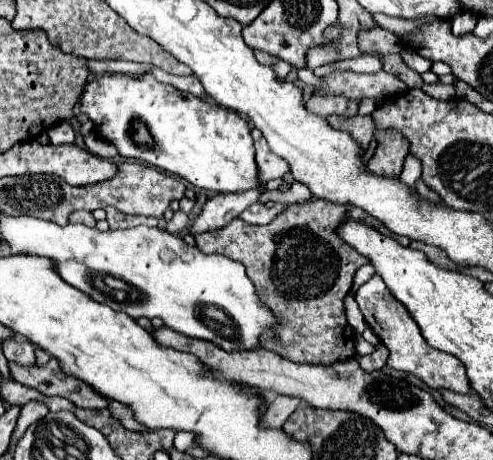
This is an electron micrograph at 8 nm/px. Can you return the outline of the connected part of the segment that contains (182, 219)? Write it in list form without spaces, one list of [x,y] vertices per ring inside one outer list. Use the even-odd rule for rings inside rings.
[[[177,211],[173,215],[173,219],[167,223],[167,231],[173,233],[173,235],[179,235],[187,225],[189,225],[189,217],[183,211]]]

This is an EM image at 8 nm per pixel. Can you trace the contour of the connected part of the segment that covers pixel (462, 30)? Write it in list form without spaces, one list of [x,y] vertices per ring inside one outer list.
[[[463,11],[463,13],[459,13],[459,15],[455,15],[455,17],[451,17],[451,31],[453,31],[453,35],[465,35],[465,33],[471,33],[473,29],[475,29],[475,25],[477,25],[477,15],[473,15],[473,13],[469,13],[469,11]]]

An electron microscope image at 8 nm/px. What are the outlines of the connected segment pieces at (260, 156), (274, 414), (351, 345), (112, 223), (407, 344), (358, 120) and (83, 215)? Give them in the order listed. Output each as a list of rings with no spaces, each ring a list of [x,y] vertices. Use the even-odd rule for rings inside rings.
[[[263,137],[259,141],[255,141],[255,161],[257,161],[257,177],[261,177],[261,181],[279,179],[279,177],[283,177],[283,173],[289,171],[287,161],[283,161],[275,153],[271,153],[271,149],[267,147],[267,141]]]
[[[277,395],[273,399],[273,403],[269,401],[267,411],[261,415],[261,427],[263,429],[281,429],[285,419],[297,409],[299,399],[297,397],[285,397],[285,395]]]
[[[311,199],[307,203],[289,205],[269,225],[247,225],[243,219],[233,219],[229,225],[221,229],[195,233],[197,247],[203,253],[227,255],[229,259],[243,263],[247,277],[253,281],[261,301],[269,305],[277,313],[277,317],[283,319],[283,325],[281,329],[277,329],[277,333],[263,335],[261,341],[265,349],[281,353],[283,357],[289,357],[289,361],[309,363],[309,365],[331,365],[337,361],[353,359],[357,355],[355,333],[345,319],[343,299],[351,291],[355,271],[361,265],[365,265],[367,259],[359,255],[355,249],[351,249],[349,245],[345,245],[345,241],[341,241],[335,235],[335,227],[347,217],[349,211],[359,211],[359,219],[365,223],[369,221],[369,225],[375,221],[373,215],[367,215],[363,209],[353,207],[349,203],[341,205],[341,203],[329,203],[323,199]]]
[[[113,207],[107,209],[107,223],[109,223],[109,229],[127,229],[127,227],[137,227],[137,225],[157,227],[157,219],[153,219],[153,217],[123,215],[123,213],[119,213],[119,211],[113,209]]]
[[[373,275],[367,283],[363,283],[359,287],[355,301],[359,303],[359,309],[361,309],[367,325],[373,329],[373,333],[377,333],[377,337],[389,349],[389,353],[391,353],[389,361],[387,361],[389,367],[419,377],[431,389],[447,389],[447,391],[461,393],[461,395],[471,393],[471,383],[465,375],[465,365],[455,355],[435,351],[433,347],[427,345],[417,323],[411,319],[409,311],[401,303],[397,303],[395,297],[391,297],[387,285],[383,283],[383,279],[379,275]]]
[[[333,115],[333,117],[329,117],[327,121],[329,121],[329,125],[331,125],[333,129],[349,131],[351,137],[353,137],[353,141],[357,141],[357,145],[359,145],[361,151],[365,151],[365,149],[369,147],[371,139],[373,139],[373,135],[375,135],[375,125],[373,125],[373,119],[371,119],[369,115],[367,115],[367,117],[355,115],[355,117],[349,117],[349,119],[345,119],[345,117],[335,117],[335,115]]]
[[[75,211],[69,215],[69,223],[83,223],[87,227],[95,227],[97,221],[93,219],[93,215],[89,211]]]

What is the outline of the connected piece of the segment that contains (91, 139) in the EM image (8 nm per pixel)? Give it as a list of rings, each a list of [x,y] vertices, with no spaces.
[[[97,135],[85,137],[85,147],[87,147],[89,153],[93,153],[97,157],[103,157],[103,159],[113,159],[113,157],[119,155],[113,145],[109,145],[107,141],[101,141]]]

